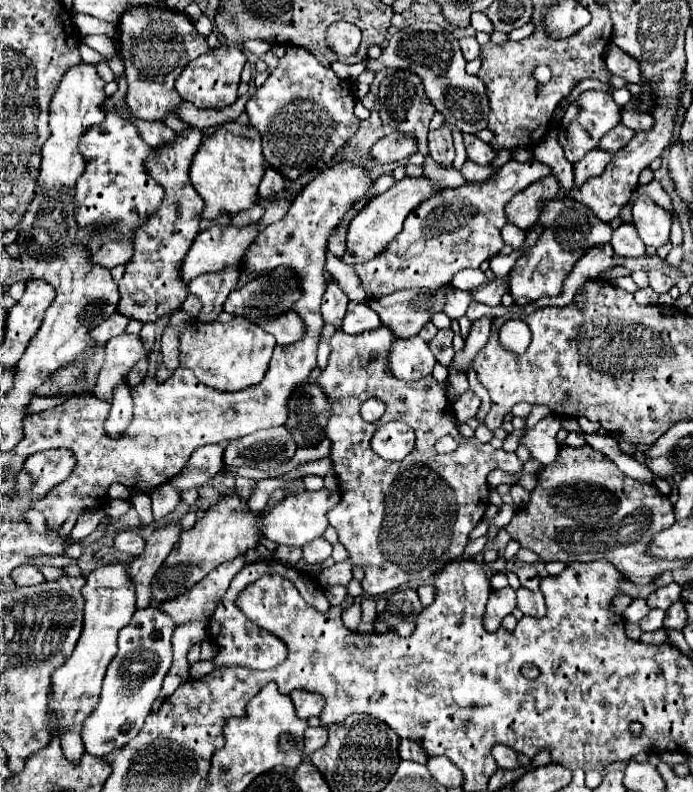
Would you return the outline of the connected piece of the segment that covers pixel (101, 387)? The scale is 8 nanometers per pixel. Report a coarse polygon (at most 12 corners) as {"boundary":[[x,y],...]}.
{"boundary":[[140,335],[106,343],[94,395],[110,401],[132,367],[150,355]]}

